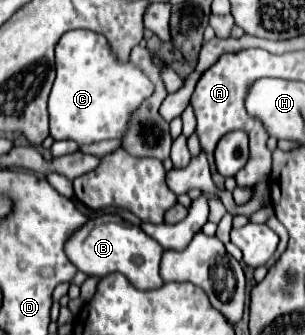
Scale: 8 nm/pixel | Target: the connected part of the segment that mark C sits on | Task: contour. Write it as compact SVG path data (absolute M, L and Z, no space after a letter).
M90 30L66 32L56 44L56 80L48 102L50 136L74 140L80 146L112 138L122 140L134 112L152 92L154 84L140 66L130 60L120 62L104 36Z

